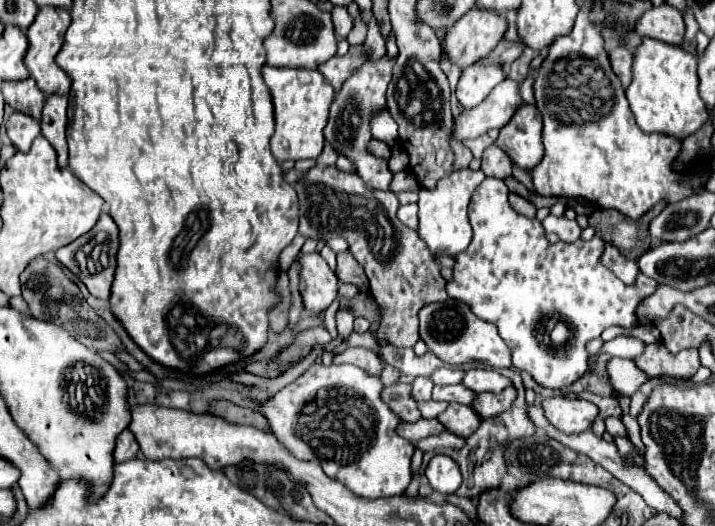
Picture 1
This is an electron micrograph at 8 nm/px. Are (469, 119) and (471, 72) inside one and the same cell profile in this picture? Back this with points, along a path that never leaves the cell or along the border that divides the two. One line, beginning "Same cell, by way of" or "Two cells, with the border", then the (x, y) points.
Two cells, with the border (463, 109), (475, 108), (476, 106), (478, 106), (478, 104), (481, 104), (490, 95), (490, 92), (500, 82), (503, 82), (507, 78)

